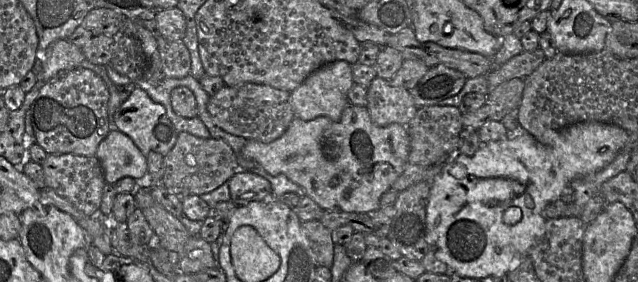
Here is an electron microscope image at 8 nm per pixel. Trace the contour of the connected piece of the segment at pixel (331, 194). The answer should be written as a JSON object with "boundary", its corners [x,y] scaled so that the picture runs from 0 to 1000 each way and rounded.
{"boundary":[[[547,369],[531,429],[509,411],[484,429],[461,415],[436,493],[422,507],[387,496],[378,543],[404,574],[425,621],[447,621],[509,748],[585,752],[597,734],[597,691],[613,670],[639,578],[643,482],[635,447],[624,436],[592,447],[583,429],[575,379]]]}

